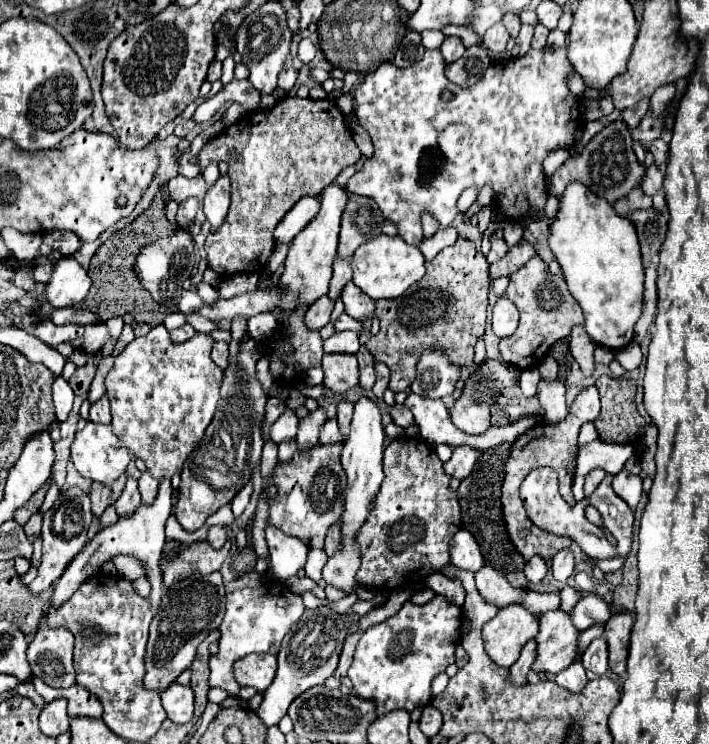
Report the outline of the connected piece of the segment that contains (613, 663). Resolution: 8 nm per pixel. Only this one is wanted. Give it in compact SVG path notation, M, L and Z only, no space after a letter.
M630 611L614 613L606 623L606 641L610 651L610 669L620 675L626 671L626 657L630 645L630 629L634 625L634 615Z

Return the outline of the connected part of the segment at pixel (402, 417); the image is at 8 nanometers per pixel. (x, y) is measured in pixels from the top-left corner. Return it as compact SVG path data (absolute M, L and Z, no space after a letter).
M394 407L394 411L398 411L398 413L392 413L392 417L394 417L394 421L400 425L400 427L412 427L414 425L414 417L412 417L412 413L406 409L406 407Z

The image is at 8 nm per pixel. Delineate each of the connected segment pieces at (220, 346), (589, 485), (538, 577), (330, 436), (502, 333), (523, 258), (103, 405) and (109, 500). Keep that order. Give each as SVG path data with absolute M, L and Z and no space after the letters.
M224 341L214 343L212 361L214 361L220 369L226 369L226 365L228 365L228 343L224 343Z
M601 469L592 470L585 478L584 494L586 497L590 496L596 487L600 484L604 478L604 471Z
M534 555L532 559L528 559L528 563L524 567L524 573L526 573L530 583L540 583L544 579L544 575L546 575L546 561L542 557Z
M328 419L320 429L320 443L322 445L332 445L332 443L338 443L338 441L342 441L342 435L338 431L338 421Z
M500 297L492 309L492 329L498 337L508 337L516 331L518 327L518 309L516 305L506 299Z
M518 241L514 247L510 247L510 251L498 261L490 265L490 275L492 277L500 277L500 275L512 275L516 273L520 267L526 265L528 259L532 259L536 255L534 247L528 241Z
M106 395L102 399L98 399L90 407L90 421L94 421L94 423L110 423L112 421L112 415L110 415L110 399Z
M122 475L114 485L98 485L98 481L96 483L92 483L92 487L90 487L90 491L88 491L88 495L90 495L90 499L92 499L92 513L94 515L102 515L102 511L108 507L108 505L112 505L112 503L116 503L116 499L120 497L120 493L122 493L122 489L124 489L124 483L126 483L126 475Z

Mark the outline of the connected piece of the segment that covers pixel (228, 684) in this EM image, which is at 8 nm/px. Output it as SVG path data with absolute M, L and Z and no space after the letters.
M270 585L256 589L240 589L228 593L226 597L226 615L220 625L220 653L210 657L210 687L222 687L230 695L240 693L240 685L232 675L232 663L250 653L272 653L276 655L284 635L306 611L302 599L278 599L272 595Z

